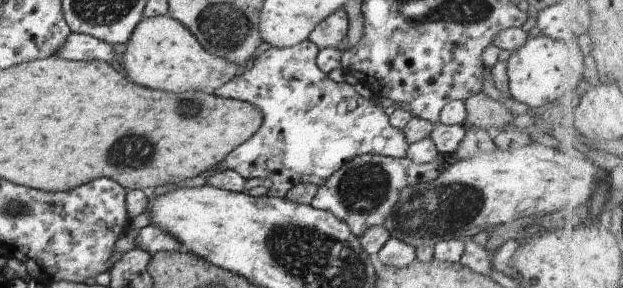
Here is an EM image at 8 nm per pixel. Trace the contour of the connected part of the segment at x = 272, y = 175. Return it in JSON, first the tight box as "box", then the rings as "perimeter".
{"box":[213,39,409,198],"perimeter":[[[306,39],[301,43],[295,44],[291,47],[286,48],[268,48],[262,55],[256,57],[254,59],[254,66],[252,66],[252,70],[240,69],[230,82],[227,82],[222,86],[222,88],[218,88],[216,92],[213,92],[214,96],[222,96],[222,98],[230,98],[236,99],[244,102],[250,102],[250,104],[254,104],[260,112],[262,112],[262,118],[264,118],[264,122],[262,122],[262,126],[258,128],[258,132],[249,138],[244,144],[241,144],[233,150],[224,160],[222,160],[222,164],[218,164],[218,168],[222,168],[222,170],[236,170],[240,176],[244,176],[246,180],[250,178],[270,178],[273,184],[269,188],[269,194],[272,196],[285,198],[286,194],[288,194],[288,190],[290,188],[294,188],[296,184],[314,184],[317,187],[320,184],[324,184],[340,166],[344,162],[350,162],[352,158],[355,156],[360,156],[360,154],[381,154],[382,156],[395,158],[395,159],[403,159],[406,158],[406,151],[408,150],[409,144],[406,142],[405,134],[403,130],[394,128],[389,122],[389,116],[384,112],[383,108],[378,106],[377,102],[374,101],[373,98],[368,99],[361,96],[356,90],[354,86],[348,84],[347,82],[337,83],[332,81],[327,74],[324,74],[318,68],[316,64],[316,56],[318,56],[319,48],[310,40]]]}

